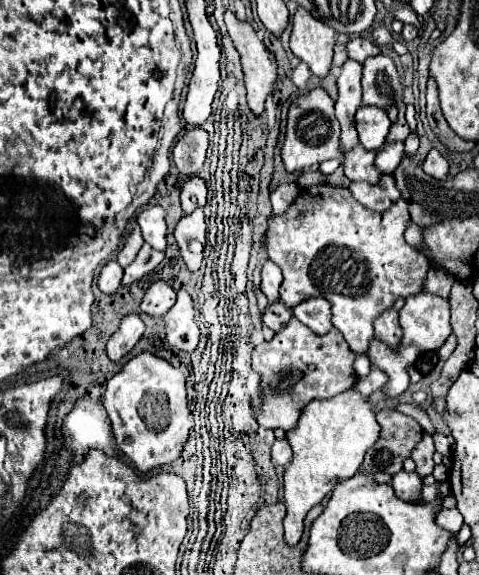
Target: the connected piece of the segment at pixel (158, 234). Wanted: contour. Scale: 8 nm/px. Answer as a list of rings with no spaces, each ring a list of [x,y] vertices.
[[[150,205],[144,211],[140,211],[138,225],[148,245],[152,245],[158,251],[166,249],[166,223],[164,223],[164,209],[160,205]]]

